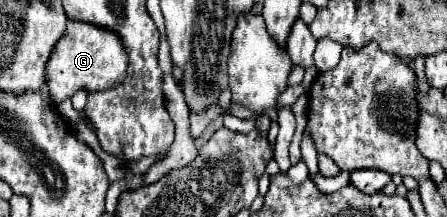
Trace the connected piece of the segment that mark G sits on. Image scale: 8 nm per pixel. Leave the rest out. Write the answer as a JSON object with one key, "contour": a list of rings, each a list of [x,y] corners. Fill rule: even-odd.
{"contour":[[[68,21],[64,37],[52,49],[52,57],[46,65],[46,85],[48,97],[54,105],[62,103],[64,99],[72,99],[72,95],[80,89],[86,93],[104,91],[116,87],[124,81],[128,67],[128,55],[120,45],[120,37],[108,29],[96,29],[94,25],[86,25],[80,21]]]}

